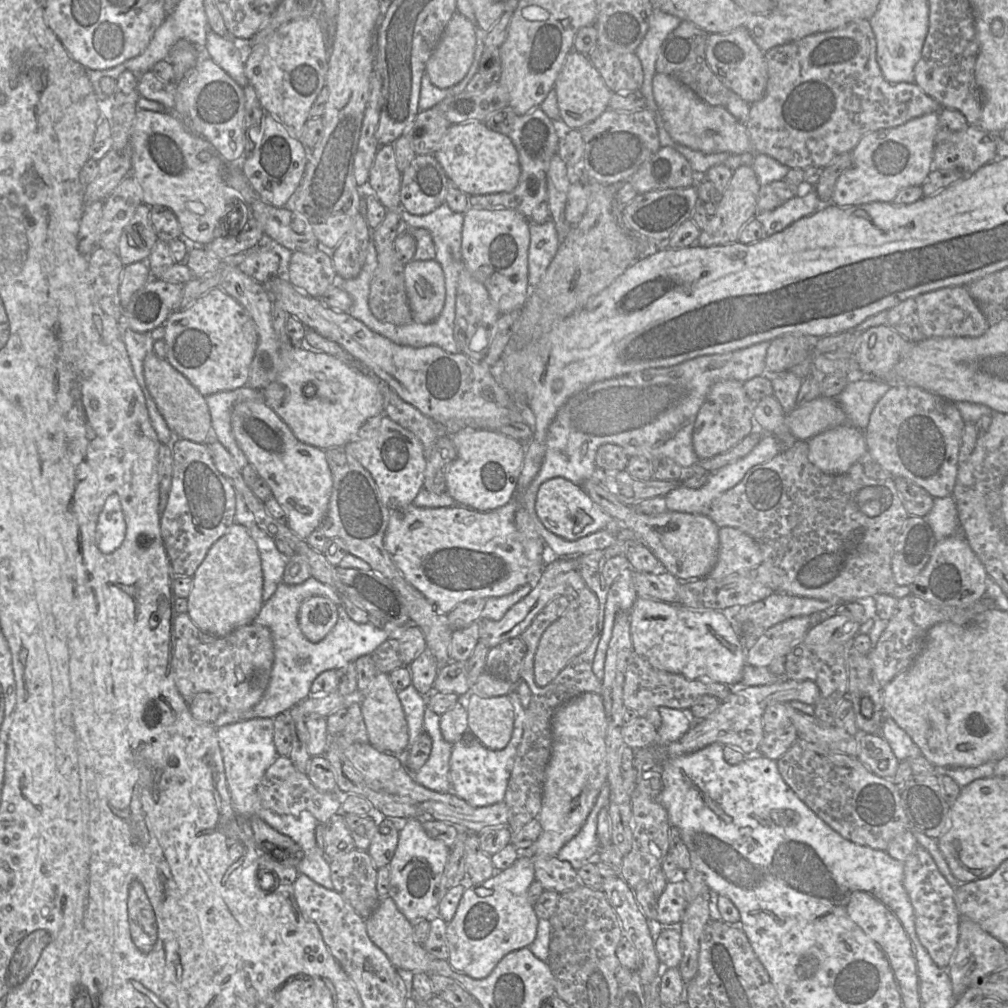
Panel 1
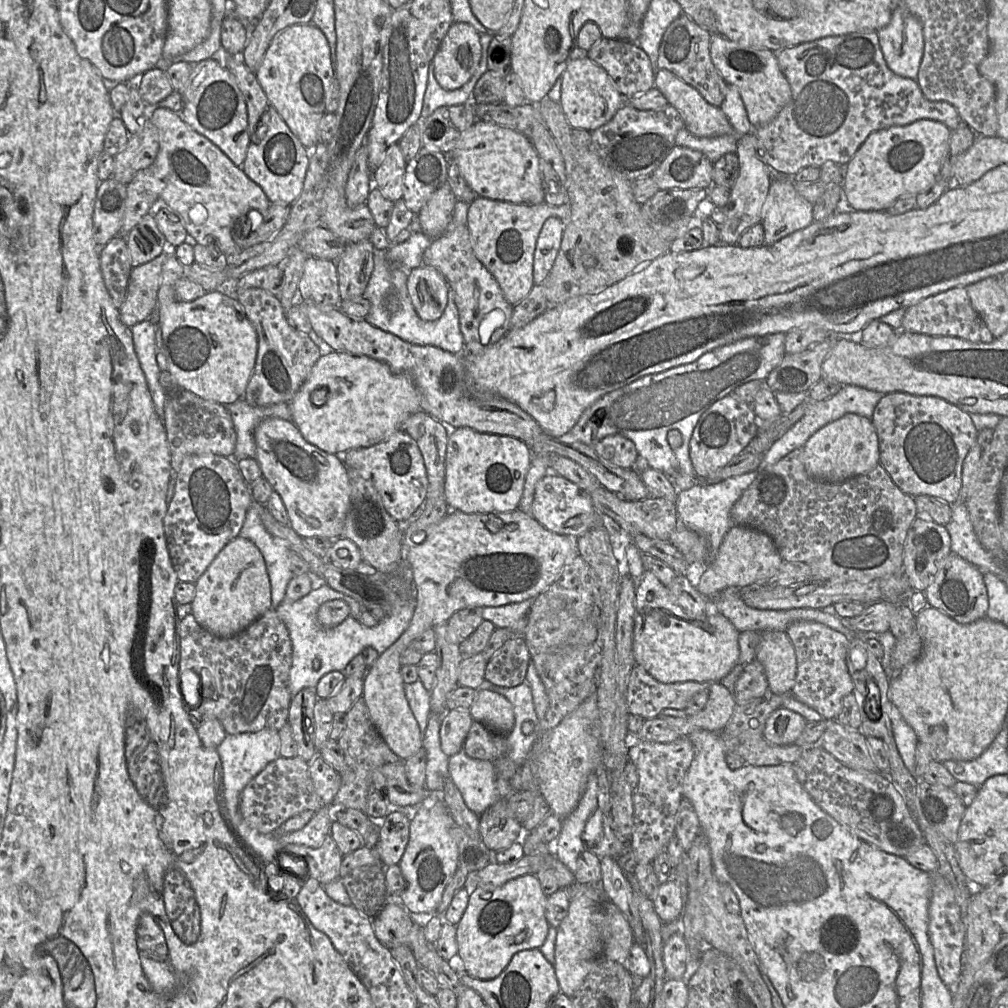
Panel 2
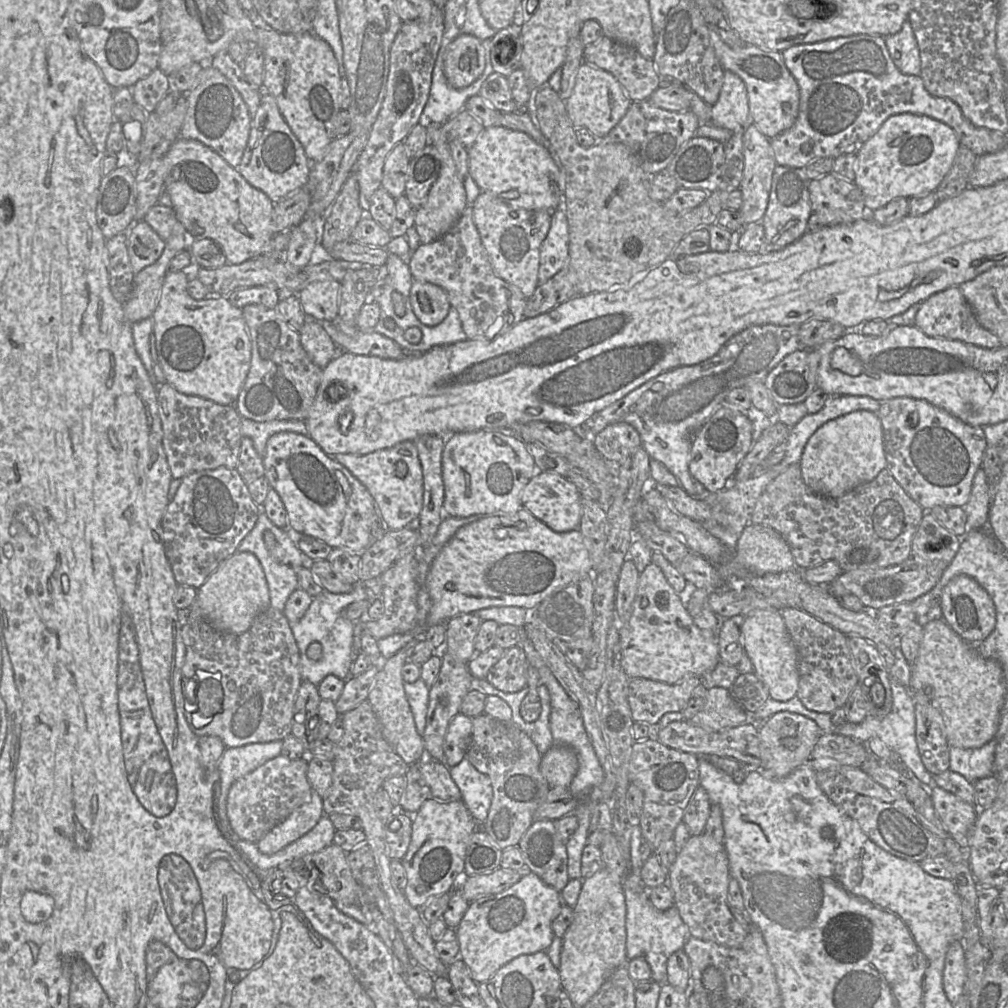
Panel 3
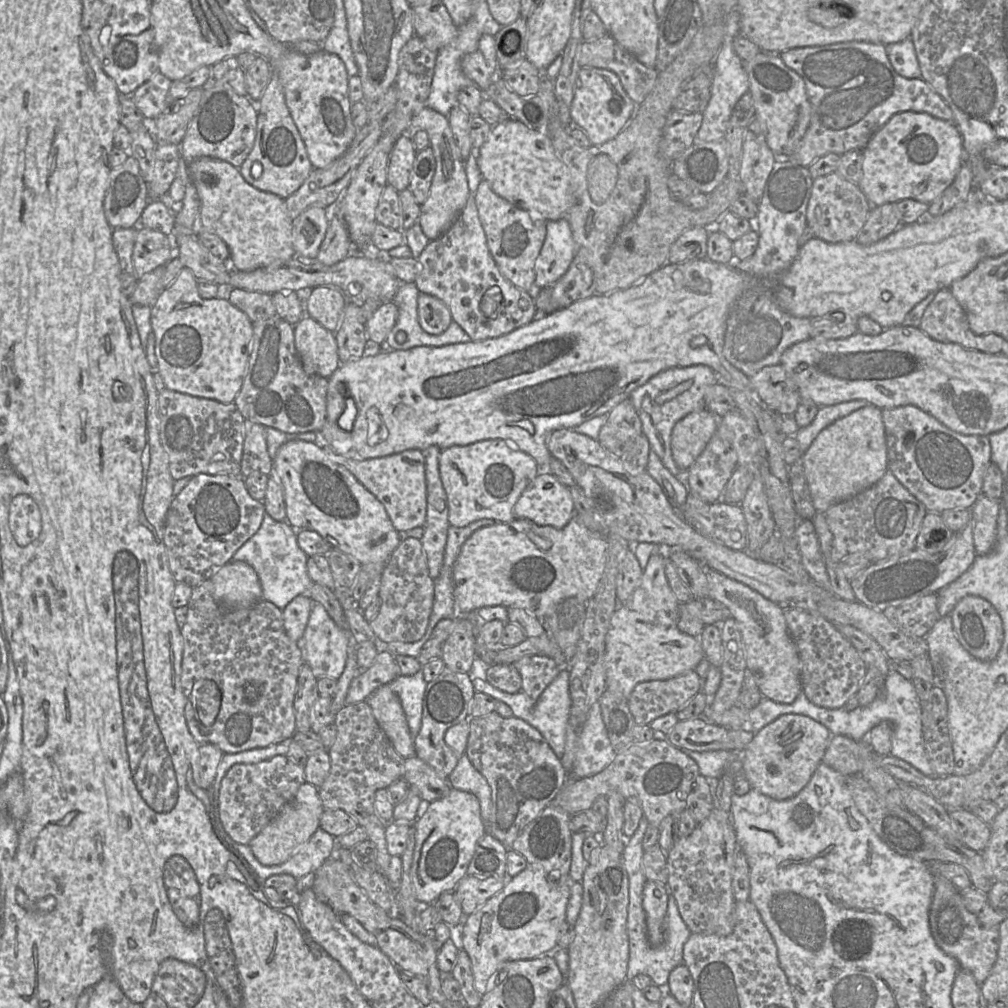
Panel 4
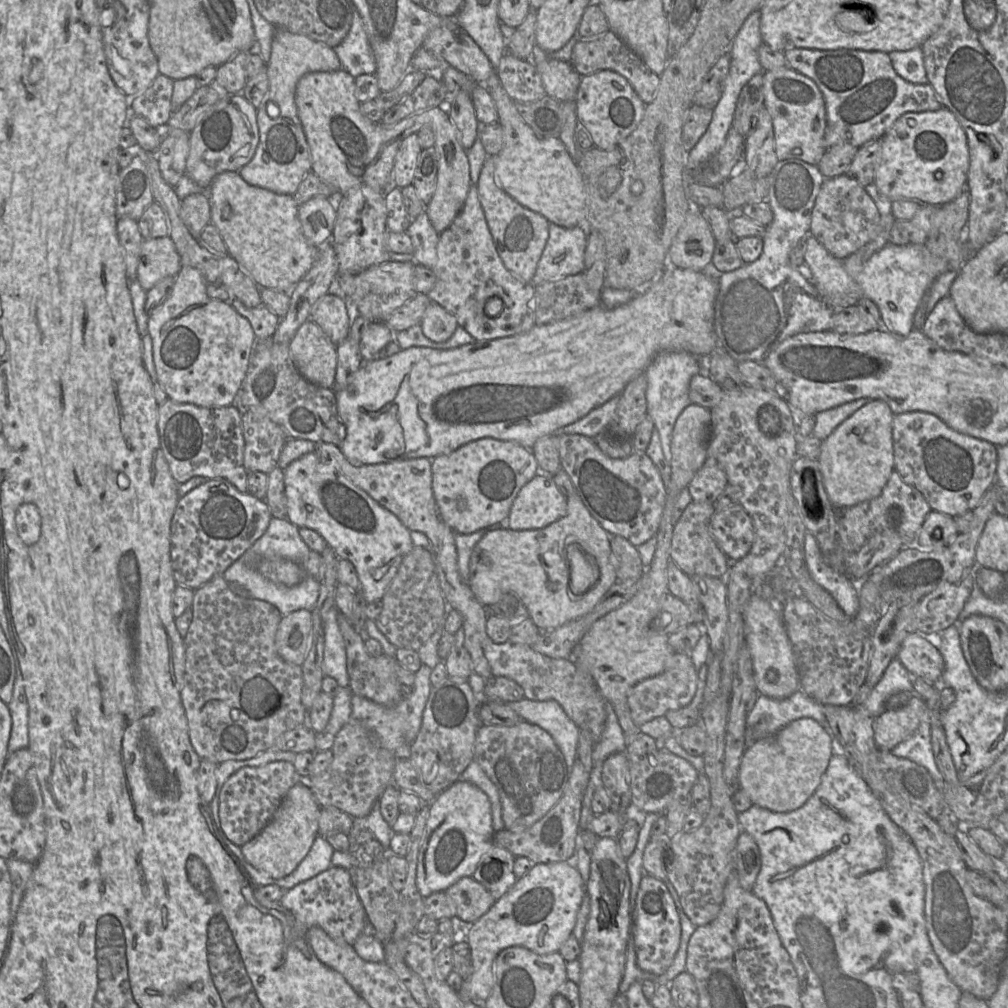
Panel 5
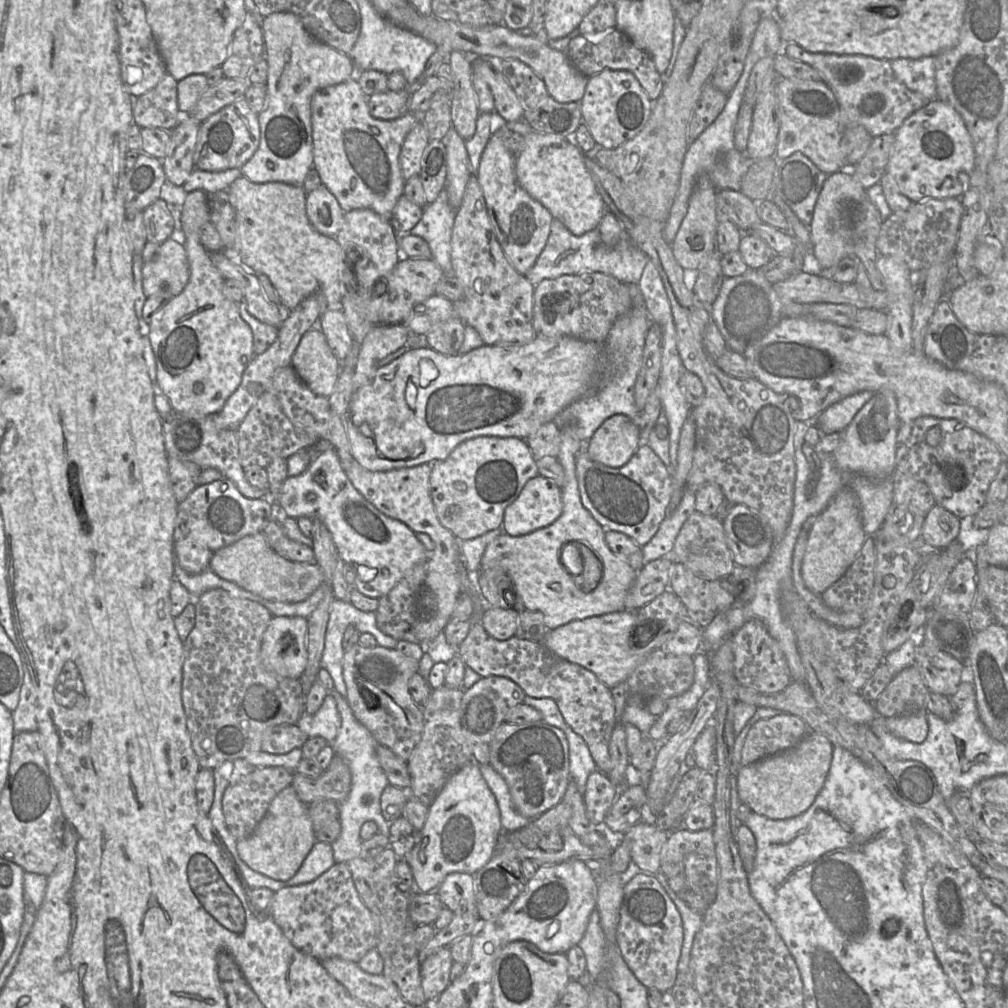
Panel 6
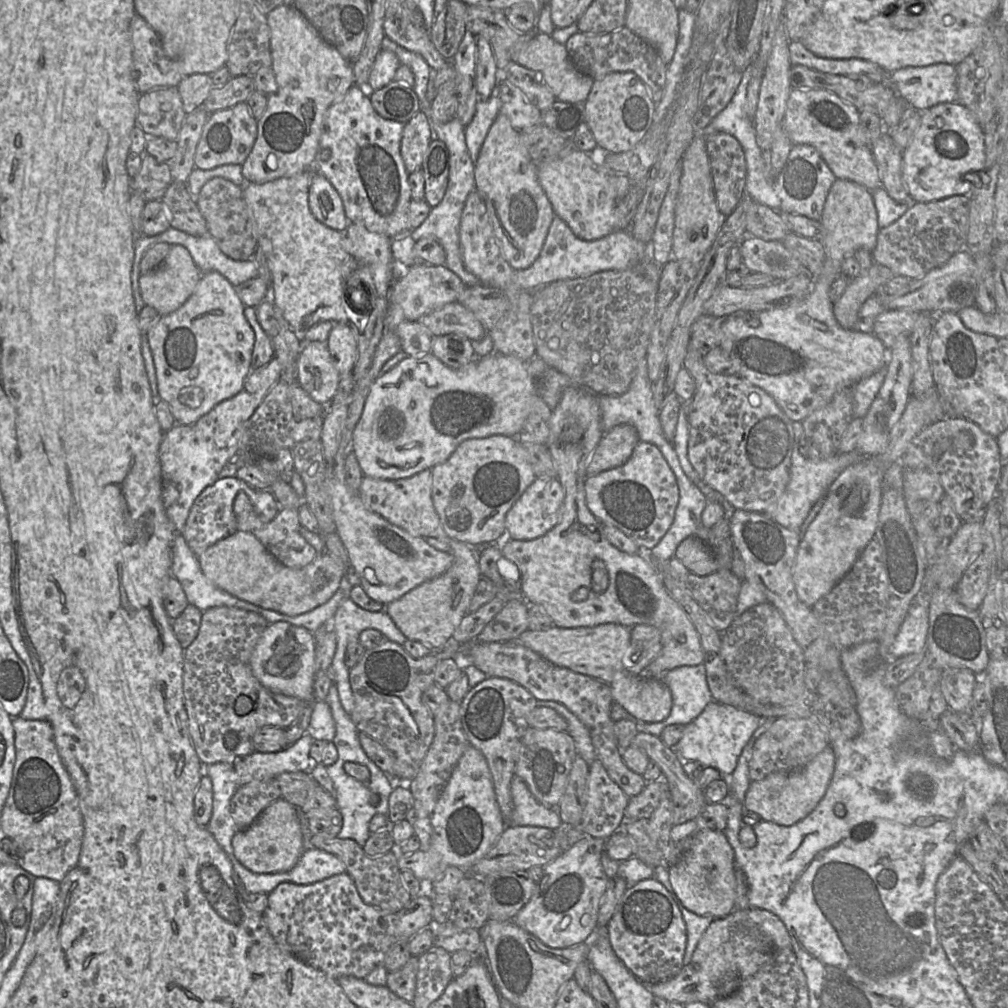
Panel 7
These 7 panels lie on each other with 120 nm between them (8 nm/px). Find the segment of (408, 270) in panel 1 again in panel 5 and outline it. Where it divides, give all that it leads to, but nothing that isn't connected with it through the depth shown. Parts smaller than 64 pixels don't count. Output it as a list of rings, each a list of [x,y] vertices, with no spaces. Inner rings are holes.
[[[433,301],[427,306],[420,325],[424,336],[433,342],[447,341],[458,327],[455,316]]]

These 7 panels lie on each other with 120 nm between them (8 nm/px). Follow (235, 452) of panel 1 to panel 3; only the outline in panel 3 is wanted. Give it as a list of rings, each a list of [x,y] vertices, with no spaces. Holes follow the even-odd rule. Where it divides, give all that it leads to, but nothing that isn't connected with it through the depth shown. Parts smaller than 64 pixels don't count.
[[[242,418],[242,437],[249,437],[253,441],[257,453],[263,457],[266,452],[268,439],[278,432],[293,432],[308,436],[308,430],[304,421],[301,420],[272,420],[256,422]]]

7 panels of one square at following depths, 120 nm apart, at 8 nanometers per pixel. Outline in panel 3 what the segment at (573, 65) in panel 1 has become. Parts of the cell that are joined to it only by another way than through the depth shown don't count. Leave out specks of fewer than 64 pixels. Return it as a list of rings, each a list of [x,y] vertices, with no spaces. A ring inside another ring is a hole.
[[[583,62],[571,95],[564,102],[568,118],[575,128],[586,128],[596,139],[602,139],[623,118],[632,101],[611,73]]]

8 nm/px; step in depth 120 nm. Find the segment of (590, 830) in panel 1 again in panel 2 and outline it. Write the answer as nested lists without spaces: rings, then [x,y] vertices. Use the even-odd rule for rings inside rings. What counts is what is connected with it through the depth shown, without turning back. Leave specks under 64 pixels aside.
[[[598,787],[586,789],[577,807],[564,819],[559,836],[548,842],[549,849],[573,873],[577,871],[579,855],[587,848],[587,843],[582,840],[583,831],[589,817],[598,808]]]

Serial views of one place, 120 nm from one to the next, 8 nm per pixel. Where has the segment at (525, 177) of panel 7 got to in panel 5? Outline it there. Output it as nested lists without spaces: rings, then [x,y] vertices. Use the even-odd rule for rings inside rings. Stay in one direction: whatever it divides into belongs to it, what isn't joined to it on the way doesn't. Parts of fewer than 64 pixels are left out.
[[[494,156],[485,159],[476,186],[489,231],[504,266],[522,281],[530,283],[548,239],[550,222],[519,204],[499,186]]]

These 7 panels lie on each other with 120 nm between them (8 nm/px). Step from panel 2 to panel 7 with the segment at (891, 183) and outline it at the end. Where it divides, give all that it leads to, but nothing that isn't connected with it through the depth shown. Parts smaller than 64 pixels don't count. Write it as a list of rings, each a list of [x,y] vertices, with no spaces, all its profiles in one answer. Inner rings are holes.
[[[957,102],[919,111],[919,127],[902,153],[902,176],[909,197],[916,203],[926,203],[967,194],[972,188],[971,174],[982,171],[986,163],[983,127]]]

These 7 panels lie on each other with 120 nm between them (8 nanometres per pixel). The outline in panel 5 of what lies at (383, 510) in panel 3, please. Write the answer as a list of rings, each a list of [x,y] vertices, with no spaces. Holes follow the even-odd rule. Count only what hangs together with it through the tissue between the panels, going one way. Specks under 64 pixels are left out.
[[[318,442],[315,443],[314,452],[324,461],[334,464],[353,484],[364,490],[382,507],[392,512],[410,531],[418,531],[424,533],[431,543],[430,550],[437,553],[439,550],[439,542],[441,540],[442,530],[444,530],[444,522],[441,520],[436,501],[432,489],[432,470],[431,459],[420,457],[407,460],[397,460],[379,464],[354,466],[344,456],[338,446]]]

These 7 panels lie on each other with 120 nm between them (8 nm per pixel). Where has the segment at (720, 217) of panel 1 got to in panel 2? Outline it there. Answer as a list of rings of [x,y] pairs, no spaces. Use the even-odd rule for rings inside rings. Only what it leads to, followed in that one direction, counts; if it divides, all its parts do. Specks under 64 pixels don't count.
[[[753,132],[738,136],[737,155],[740,171],[738,178],[730,189],[730,199],[726,205],[726,220],[718,225],[720,244],[737,244],[740,236],[750,227],[761,222],[762,208],[771,185],[770,168],[758,154],[758,143]]]

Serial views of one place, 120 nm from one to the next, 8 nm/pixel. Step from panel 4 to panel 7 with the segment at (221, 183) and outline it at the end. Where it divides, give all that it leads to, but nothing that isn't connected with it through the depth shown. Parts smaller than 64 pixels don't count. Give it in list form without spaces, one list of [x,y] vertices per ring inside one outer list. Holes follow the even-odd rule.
[[[306,169],[291,177],[281,177],[265,183],[246,182],[243,186],[244,198],[251,213],[257,248],[261,249],[267,259],[271,272],[270,299],[281,311],[291,329],[298,335],[305,334],[313,325],[320,321],[349,323],[346,312],[347,305],[362,305],[356,311],[367,312],[368,298],[363,298],[365,284],[352,285],[350,300],[347,298],[346,281],[356,270],[356,260],[343,248],[344,233],[333,230],[319,222],[311,213],[308,204],[311,175]]]

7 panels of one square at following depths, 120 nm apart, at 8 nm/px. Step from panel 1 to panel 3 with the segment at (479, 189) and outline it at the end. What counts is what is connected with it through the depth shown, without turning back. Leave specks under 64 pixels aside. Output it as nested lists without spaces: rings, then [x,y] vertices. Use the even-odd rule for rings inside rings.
[[[503,126],[486,127],[468,148],[469,173],[482,191],[492,193],[513,209],[554,211],[562,207],[562,194],[553,183],[561,171],[549,149],[528,134]]]

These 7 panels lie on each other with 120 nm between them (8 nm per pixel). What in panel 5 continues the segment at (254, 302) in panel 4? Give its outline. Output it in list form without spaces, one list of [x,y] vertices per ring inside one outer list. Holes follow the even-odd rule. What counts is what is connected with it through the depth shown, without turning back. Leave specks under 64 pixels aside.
[[[233,298],[230,300],[233,308],[251,324],[256,336],[256,340],[272,339],[279,318],[265,304],[261,304],[255,308],[247,308],[240,300]]]

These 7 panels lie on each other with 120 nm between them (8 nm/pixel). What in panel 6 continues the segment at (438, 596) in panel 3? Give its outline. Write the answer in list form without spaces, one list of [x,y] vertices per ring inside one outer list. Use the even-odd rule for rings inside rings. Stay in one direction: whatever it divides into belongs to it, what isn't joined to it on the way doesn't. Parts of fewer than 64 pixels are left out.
[[[571,428],[560,430],[557,460],[564,470],[564,483],[561,487],[562,514],[549,526],[525,535],[500,534],[487,545],[480,562],[480,569],[501,569],[512,579],[525,610],[540,613],[547,631],[575,620],[625,609],[626,596],[638,573],[626,560],[610,550],[605,540],[605,529],[581,502],[576,457],[584,448],[586,444],[575,436]],[[571,542],[579,542],[591,549],[602,564],[601,579],[592,591],[581,590],[569,573],[563,547]]]

